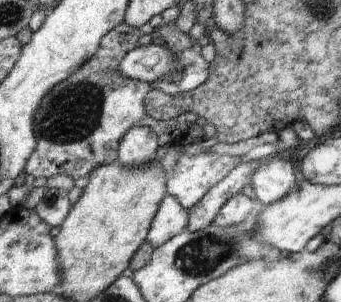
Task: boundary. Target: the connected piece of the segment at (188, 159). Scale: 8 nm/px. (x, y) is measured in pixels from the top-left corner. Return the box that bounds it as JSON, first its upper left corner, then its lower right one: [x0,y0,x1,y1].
[157,143,239,210]

